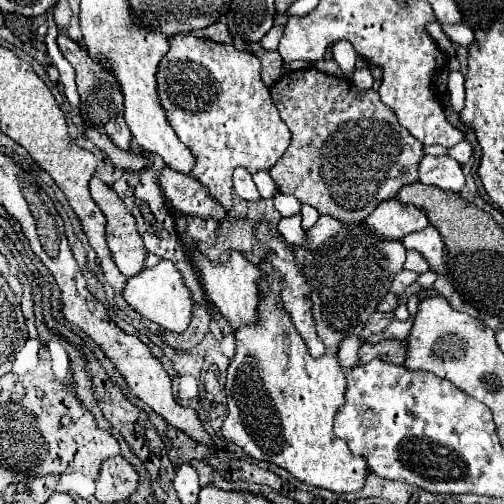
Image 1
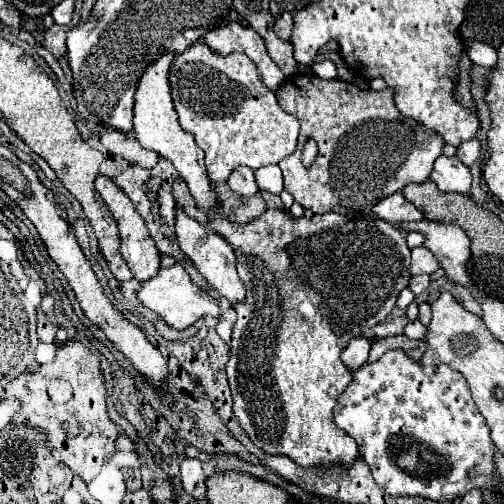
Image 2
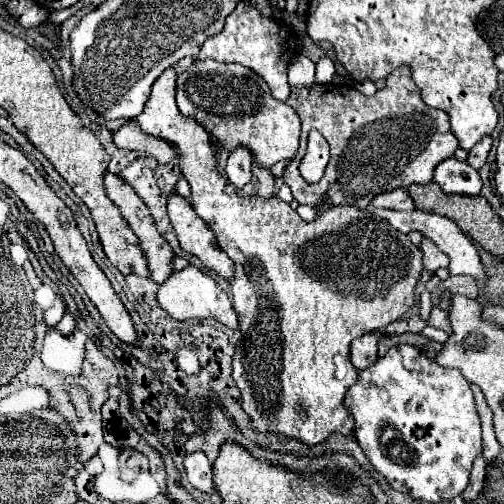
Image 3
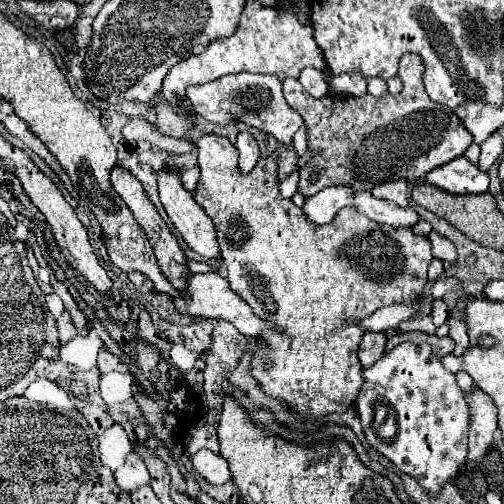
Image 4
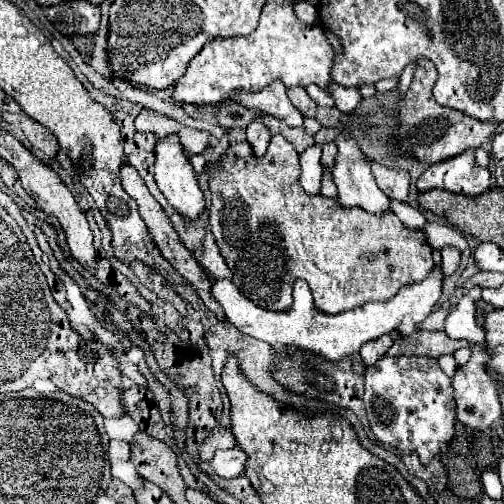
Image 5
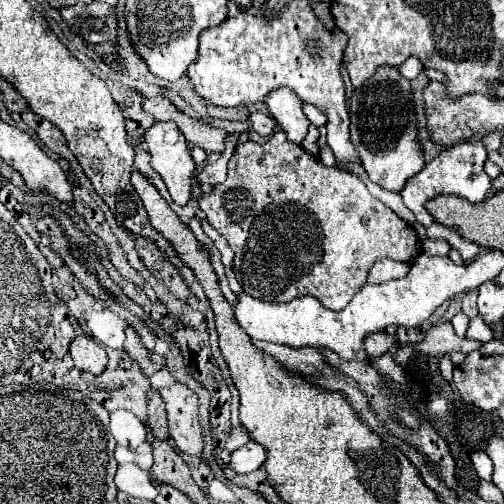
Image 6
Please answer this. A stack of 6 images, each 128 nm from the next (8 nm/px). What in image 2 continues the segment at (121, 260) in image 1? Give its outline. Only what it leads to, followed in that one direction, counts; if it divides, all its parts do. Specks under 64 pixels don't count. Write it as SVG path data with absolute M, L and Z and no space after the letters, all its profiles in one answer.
M98 176L96 178L96 190L100 192L100 196L104 198L104 202L108 204L108 208L110 208L110 212L112 212L112 216L116 218L116 222L118 222L118 230L120 230L120 252L122 252L122 256L124 256L124 260L128 262L128 266L132 268L132 272L134 272L134 276L138 278L138 280L150 280L152 276L156 276L156 272L160 270L160 252L156 250L156 244L152 242L152 236L148 234L148 228L146 228L146 222L142 220L142 216L136 212L136 208L134 208L134 204L128 200L128 196L116 186L116 182L112 180L112 178L108 178L108 176Z

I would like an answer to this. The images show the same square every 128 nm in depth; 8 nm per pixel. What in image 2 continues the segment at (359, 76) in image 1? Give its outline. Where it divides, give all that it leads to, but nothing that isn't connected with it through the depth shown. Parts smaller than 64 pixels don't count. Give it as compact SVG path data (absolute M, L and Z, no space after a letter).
M330 60L316 62L316 64L312 64L310 68L312 68L312 72L314 72L316 76L320 76L320 78L336 78L336 66L334 66L334 62L330 62Z

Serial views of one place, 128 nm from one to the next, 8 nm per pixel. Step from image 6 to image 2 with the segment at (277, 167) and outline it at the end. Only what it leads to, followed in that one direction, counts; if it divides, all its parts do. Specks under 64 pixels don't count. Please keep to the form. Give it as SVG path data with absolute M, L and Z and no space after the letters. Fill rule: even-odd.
M170 52L162 54L160 60L156 60L156 64L152 64L152 68L148 68L148 72L144 72L140 78L134 104L134 132L144 148L158 152L162 158L174 164L180 178L188 184L196 206L208 216L212 230L222 236L236 254L236 268L240 280L246 286L246 298L234 306L238 320L232 330L230 360L226 364L226 374L234 398L234 414L248 438L266 454L290 456L298 466L318 466L332 462L352 464L352 460L358 458L356 442L334 422L334 406L338 396L352 380L352 372L340 356L352 338L362 336L368 328L386 320L386 316L394 310L400 292L408 286L412 276L412 258L406 238L398 228L374 214L368 218L348 218L336 212L328 212L314 214L312 218L294 218L286 208L268 208L262 216L246 224L228 220L222 212L218 192L208 178L204 152L196 146L194 136L180 128L168 84L172 60L174 56ZM302 302L310 302L314 308L314 316L308 320L302 312L298 312Z

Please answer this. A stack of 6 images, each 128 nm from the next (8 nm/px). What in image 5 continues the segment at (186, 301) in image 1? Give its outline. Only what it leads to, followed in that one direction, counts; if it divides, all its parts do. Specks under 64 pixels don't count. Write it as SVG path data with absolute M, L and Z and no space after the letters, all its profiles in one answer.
M434 266L432 272L422 280L414 282L408 286L402 286L396 296L390 300L376 300L376 302L366 302L358 308L352 308L348 312L340 314L324 314L316 308L310 288L304 284L304 280L296 280L294 284L294 302L288 310L284 312L274 312L260 308L252 300L248 300L234 284L232 280L214 280L212 282L212 296L222 304L226 318L244 334L268 342L268 344L282 344L282 346L296 346L300 350L308 350L314 354L320 354L328 360L342 360L352 356L354 352L360 350L364 342L376 340L382 334L390 334L396 330L404 318L412 318L414 324L420 324L436 306L436 302L442 296L442 282L444 282L444 272L442 266Z

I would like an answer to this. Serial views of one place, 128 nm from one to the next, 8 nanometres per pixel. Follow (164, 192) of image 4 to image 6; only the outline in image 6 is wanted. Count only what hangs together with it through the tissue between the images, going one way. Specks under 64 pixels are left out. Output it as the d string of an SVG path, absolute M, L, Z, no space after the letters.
M154 122L144 134L144 144L146 144L146 150L152 156L152 168L166 182L172 200L176 204L184 206L190 198L190 178L194 176L194 168L196 168L196 164L190 156L190 148L186 144L184 134L180 134L180 128L176 128L176 124L172 124L172 122Z

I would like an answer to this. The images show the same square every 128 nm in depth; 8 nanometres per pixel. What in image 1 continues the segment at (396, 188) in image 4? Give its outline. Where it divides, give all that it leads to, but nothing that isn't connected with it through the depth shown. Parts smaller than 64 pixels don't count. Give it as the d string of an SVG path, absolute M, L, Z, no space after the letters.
M398 198L384 200L366 218L366 226L378 236L402 240L406 234L428 226L428 218L416 206L406 206Z

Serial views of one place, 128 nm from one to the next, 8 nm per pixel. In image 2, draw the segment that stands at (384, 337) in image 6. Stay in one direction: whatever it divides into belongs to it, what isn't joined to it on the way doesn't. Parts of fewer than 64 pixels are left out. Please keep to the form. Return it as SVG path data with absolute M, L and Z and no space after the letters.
M360 336L360 338L350 340L348 346L346 346L346 350L342 352L342 360L344 360L344 364L346 364L352 372L358 370L362 364L366 364L370 348L372 348L372 340L370 340L370 338Z

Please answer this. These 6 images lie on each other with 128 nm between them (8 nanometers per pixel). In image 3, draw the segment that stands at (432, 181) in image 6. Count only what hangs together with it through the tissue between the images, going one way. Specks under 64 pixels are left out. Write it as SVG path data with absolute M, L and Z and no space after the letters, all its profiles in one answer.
M454 156L436 166L434 182L448 194L478 196L482 190L480 174L470 164L460 162Z

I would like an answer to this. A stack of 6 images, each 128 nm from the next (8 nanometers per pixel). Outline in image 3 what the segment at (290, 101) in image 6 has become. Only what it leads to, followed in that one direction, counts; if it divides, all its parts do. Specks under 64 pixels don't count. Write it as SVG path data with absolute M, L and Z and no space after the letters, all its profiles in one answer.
M214 60L196 64L196 68L178 76L176 102L180 112L202 124L212 140L228 152L238 144L248 146L260 166L266 168L296 156L300 136L298 114L286 102L276 100L260 76L240 64L216 64Z

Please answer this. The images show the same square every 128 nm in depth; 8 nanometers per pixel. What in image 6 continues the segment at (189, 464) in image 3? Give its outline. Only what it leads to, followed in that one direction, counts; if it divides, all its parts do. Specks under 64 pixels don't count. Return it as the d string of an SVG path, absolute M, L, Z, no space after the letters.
M248 442L246 446L238 448L234 454L232 454L232 462L230 462L230 468L238 474L248 474L248 472L254 472L260 468L260 464L266 462L266 448L262 448L258 442Z

